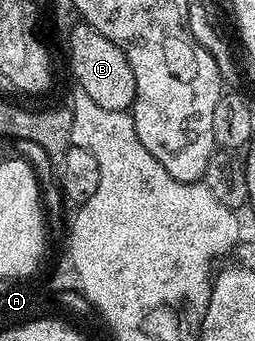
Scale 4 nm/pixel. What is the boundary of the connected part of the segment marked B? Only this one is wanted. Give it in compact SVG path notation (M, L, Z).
M82 22L66 40L71 47L71 72L82 92L89 94L89 98L93 98L93 102L97 102L97 106L102 106L104 110L128 111L135 100L135 79L123 51L113 46L105 34Z

